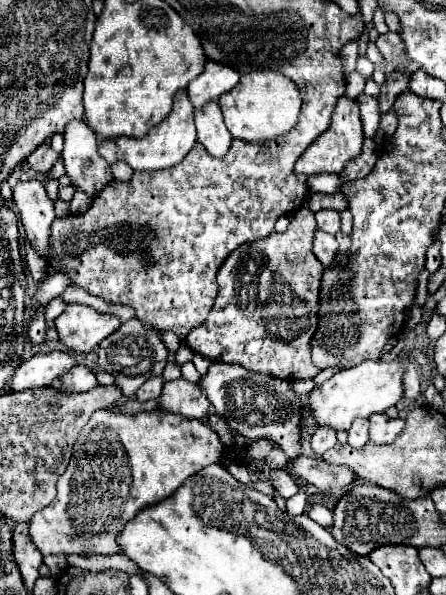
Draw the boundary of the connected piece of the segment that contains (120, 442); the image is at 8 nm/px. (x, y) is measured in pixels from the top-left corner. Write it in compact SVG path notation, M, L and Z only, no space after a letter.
M97 410L83 426L71 462L57 480L57 498L31 518L31 538L43 556L47 554L119 554L117 536L139 510L173 494L189 476L217 463L224 452L219 436L197 418L181 418L169 410L123 414Z

